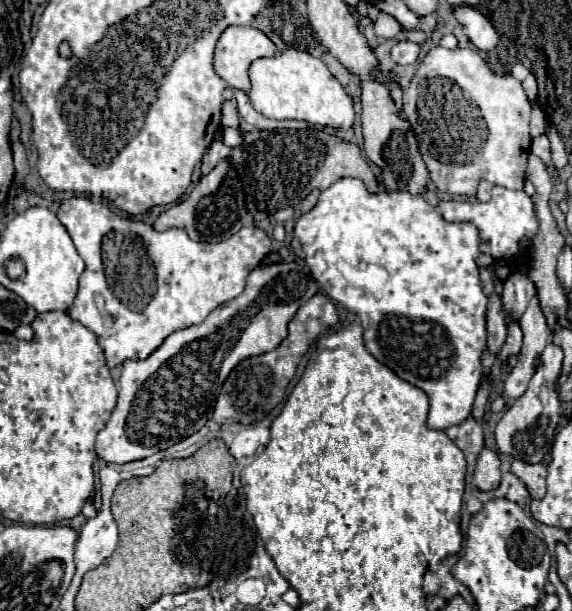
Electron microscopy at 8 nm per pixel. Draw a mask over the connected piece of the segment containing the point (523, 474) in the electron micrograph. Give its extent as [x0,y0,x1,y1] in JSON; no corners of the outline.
[512,460,546,498]

